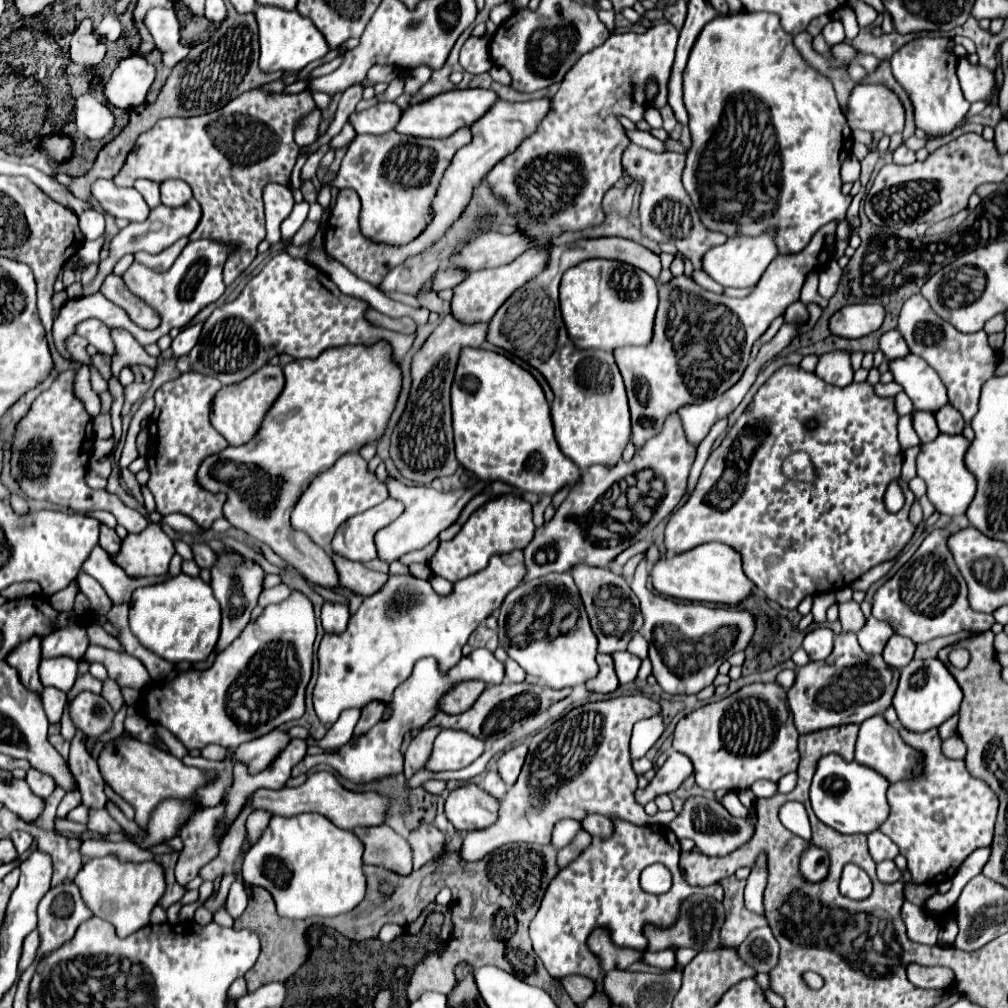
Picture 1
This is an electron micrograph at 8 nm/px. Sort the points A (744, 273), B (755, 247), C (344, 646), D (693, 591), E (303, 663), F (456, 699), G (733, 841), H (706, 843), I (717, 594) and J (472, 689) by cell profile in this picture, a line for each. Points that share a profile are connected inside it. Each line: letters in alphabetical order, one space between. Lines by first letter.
A B
C
D I
E
F J
G H

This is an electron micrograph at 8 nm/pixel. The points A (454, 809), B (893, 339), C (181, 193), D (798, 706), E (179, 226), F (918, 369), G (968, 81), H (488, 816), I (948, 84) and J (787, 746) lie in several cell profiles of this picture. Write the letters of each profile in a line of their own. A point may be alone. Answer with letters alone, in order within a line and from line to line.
A H
B
C
D
E
F
G
I
J

